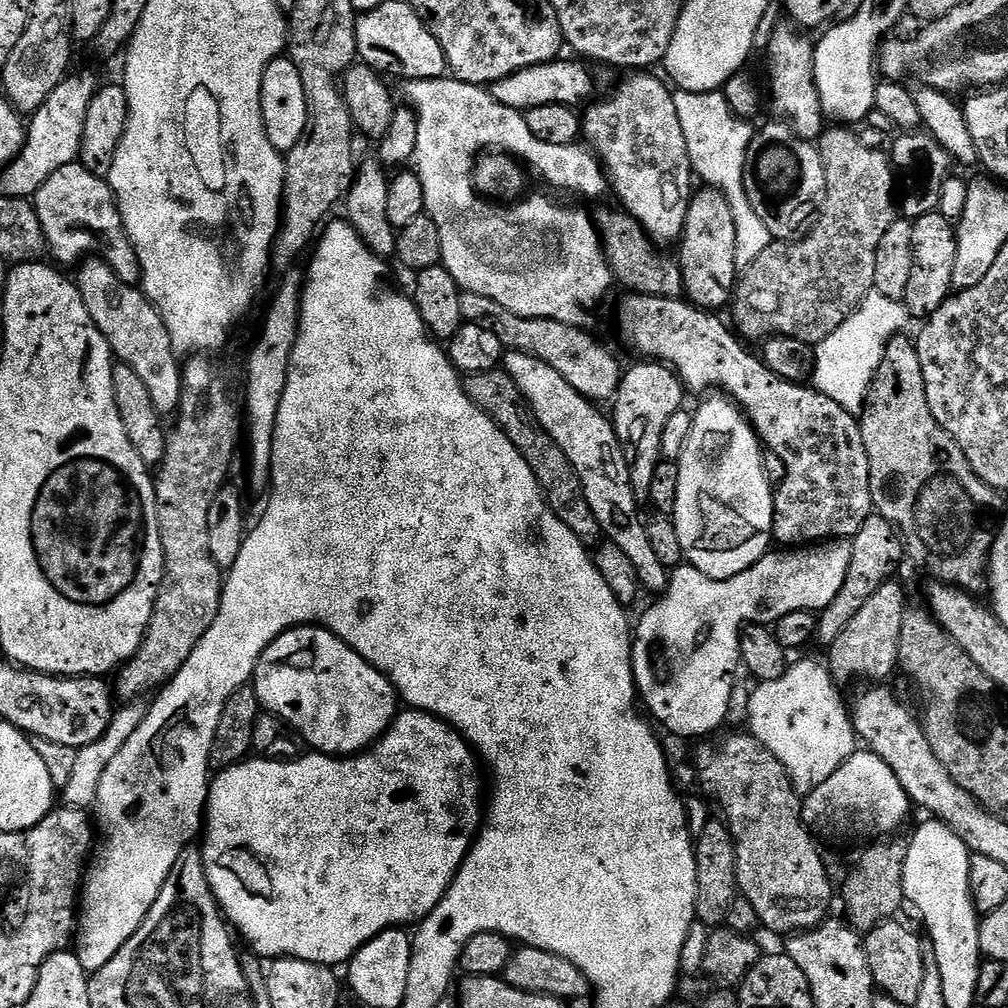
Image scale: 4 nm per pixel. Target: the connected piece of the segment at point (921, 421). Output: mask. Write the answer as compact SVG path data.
M898 335L886 346L868 397L864 399L864 411L859 413L858 419L862 442L866 442L866 458L870 462L872 507L896 527L904 541L907 559L925 568L933 581L952 584L973 594L980 594L983 588L985 591L989 583L988 561L1002 523L1002 496L974 474L970 462L966 462L966 454L962 454L962 446L958 446L958 442L942 430L938 418L930 414L930 402L926 402L926 378L922 374L922 362L918 362L916 341L911 335Z

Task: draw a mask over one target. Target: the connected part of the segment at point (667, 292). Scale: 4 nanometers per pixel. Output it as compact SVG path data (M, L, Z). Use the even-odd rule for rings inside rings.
M600 208L594 212L594 223L615 283L637 296L657 296L667 300L683 297L684 278L679 259L675 255L659 256L656 253L657 245L647 230L629 212L613 208Z

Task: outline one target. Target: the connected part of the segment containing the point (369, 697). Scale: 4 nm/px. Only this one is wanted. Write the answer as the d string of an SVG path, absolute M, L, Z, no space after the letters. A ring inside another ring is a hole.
M301 626L299 628L290 628L283 632L276 641L271 644L267 650L260 655L260 661L256 667L254 677L254 687L256 689L256 697L260 700L261 705L274 716L279 716L285 725L293 724L300 731L300 736L309 745L309 749L322 752L325 756L354 756L357 752L367 752L381 736L387 732L393 720L398 715L398 693L396 687L388 680L383 672L380 672L370 662L366 662L366 658L362 658L358 653L350 647L345 640L339 640L333 632L329 632L327 628L319 626Z

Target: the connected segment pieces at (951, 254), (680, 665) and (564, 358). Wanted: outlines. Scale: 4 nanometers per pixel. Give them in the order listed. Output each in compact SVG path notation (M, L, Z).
M940 211L922 214L922 218L912 221L914 230L914 266L910 266L910 283L906 285L906 294L902 301L909 317L927 318L933 316L953 295L954 258L958 258L956 241L957 225L947 220Z
M833 538L827 542L817 542L811 546L796 546L791 550L776 550L780 552L775 552L775 550L769 551L760 561L757 562L754 566L750 566L746 570L742 570L742 574L734 574L728 580L715 580L714 578L710 578L706 574L702 574L702 570L698 570L697 568L692 567L691 564L684 562L680 564L679 567L675 567L671 569L670 575L668 577L668 589L664 591L664 593L659 597L660 600L657 604L652 604L648 609L644 612L644 617L640 620L640 628L638 624L638 635L635 637L633 646L632 646L632 669L634 670L634 674L636 675L636 686L638 689L639 699L642 701L643 707L645 709L652 708L651 715L661 720L662 723L665 724L666 727L669 728L670 731L673 732L676 736L704 736L700 738L708 738L712 731L715 728L720 728L724 724L724 719L728 716L728 711L732 708L732 687L736 684L736 671L741 671L742 661L740 659L740 633L745 625L750 624L767 624L769 626L775 625L776 621L783 618L786 614L792 614L794 611L806 611L813 614L819 613L826 606L830 606L830 602L834 602L834 594L838 594L838 590L842 590L842 582L846 582L846 570L850 570L850 554L852 553L852 542L851 539L848 538Z
M461 291L460 301L467 323L494 330L505 349L525 352L554 366L554 370L558 370L558 374L562 374L562 378L566 378L566 382L570 382L570 386L574 386L574 390L578 390L578 394L587 400L608 402L615 397L620 388L622 367L594 337L587 336L584 328L571 328L569 324L546 318L522 318L518 314L510 314L506 306L498 306L498 302L493 302L491 298L482 298L482 294L473 292Z

